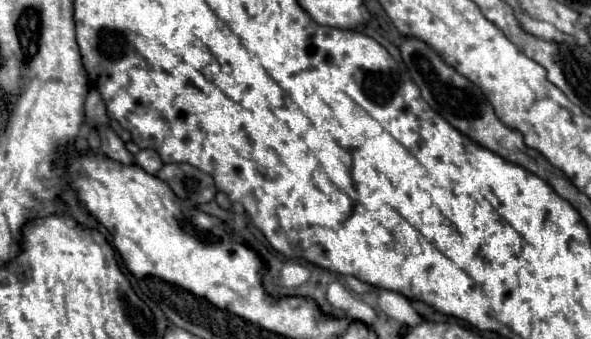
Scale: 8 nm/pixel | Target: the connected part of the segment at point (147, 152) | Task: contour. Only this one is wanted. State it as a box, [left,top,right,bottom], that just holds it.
[135,148,163,174]

